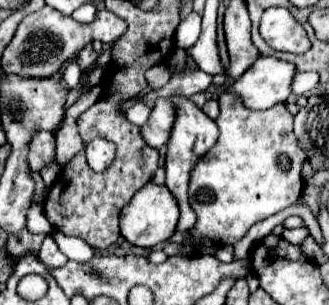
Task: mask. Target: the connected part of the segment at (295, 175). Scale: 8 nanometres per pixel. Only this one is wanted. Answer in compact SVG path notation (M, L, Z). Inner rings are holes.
M221 94L219 108L221 112L215 118L219 140L191 170L189 204L197 214L191 234L193 238L207 238L217 244L235 244L247 234L249 226L299 200L303 190L301 168L307 156L297 146L293 136L293 116L285 110L285 104L253 112L233 94ZM281 154L285 154L293 164L289 172L277 168L275 160Z

